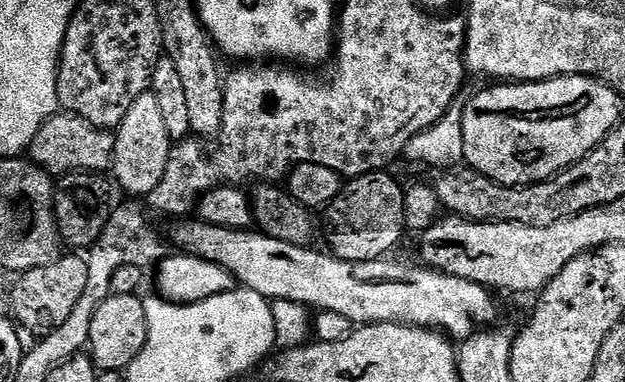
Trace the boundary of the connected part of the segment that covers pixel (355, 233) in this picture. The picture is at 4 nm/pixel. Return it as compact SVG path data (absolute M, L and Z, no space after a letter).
M387 170L373 171L370 175L359 175L357 179L348 179L343 184L343 191L327 208L326 214L332 222L331 254L342 261L374 261L383 259L400 243L400 238L406 234L404 223L404 193L405 188Z

